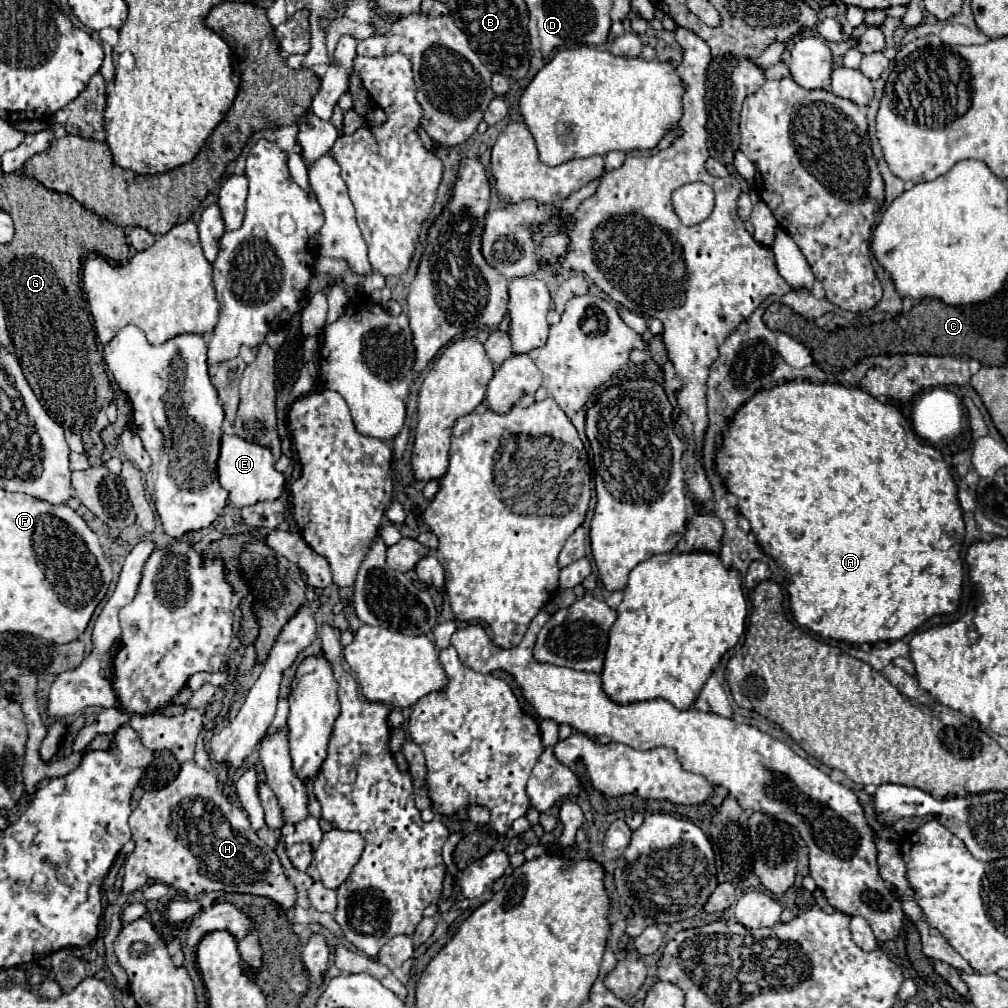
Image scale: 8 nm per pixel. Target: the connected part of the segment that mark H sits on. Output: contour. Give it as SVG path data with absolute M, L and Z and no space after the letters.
M117 708L101 710L99 716L85 724L77 734L73 752L83 752L95 736L111 736L123 722L129 722L137 730L143 746L153 750L169 750L181 764L177 778L161 790L145 792L129 816L135 850L123 864L123 890L133 892L147 880L161 880L167 886L183 890L189 898L213 890L245 892L271 898L283 908L293 908L297 898L295 888L285 878L275 850L269 848L255 830L251 830L247 812L229 804L215 774L199 768L193 760L195 742L203 726L203 714L187 708L183 714L175 716L151 714L147 718L129 718Z

